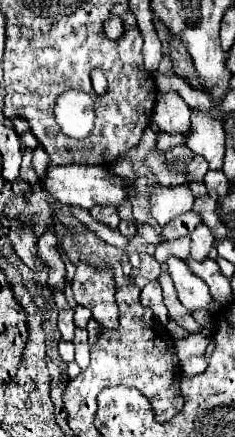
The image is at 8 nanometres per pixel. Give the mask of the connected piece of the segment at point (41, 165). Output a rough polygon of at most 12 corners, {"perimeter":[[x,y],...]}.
{"perimeter":[[43,146],[33,150],[33,170],[41,176],[49,164]]}

